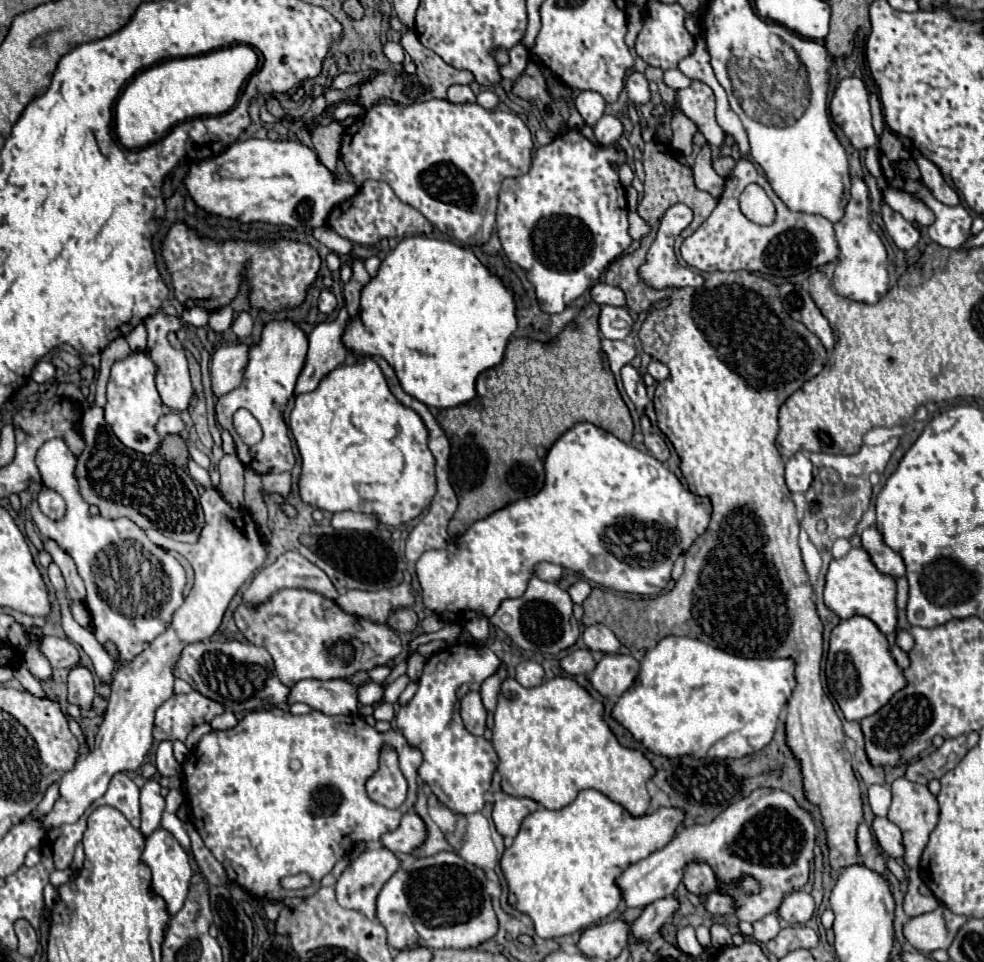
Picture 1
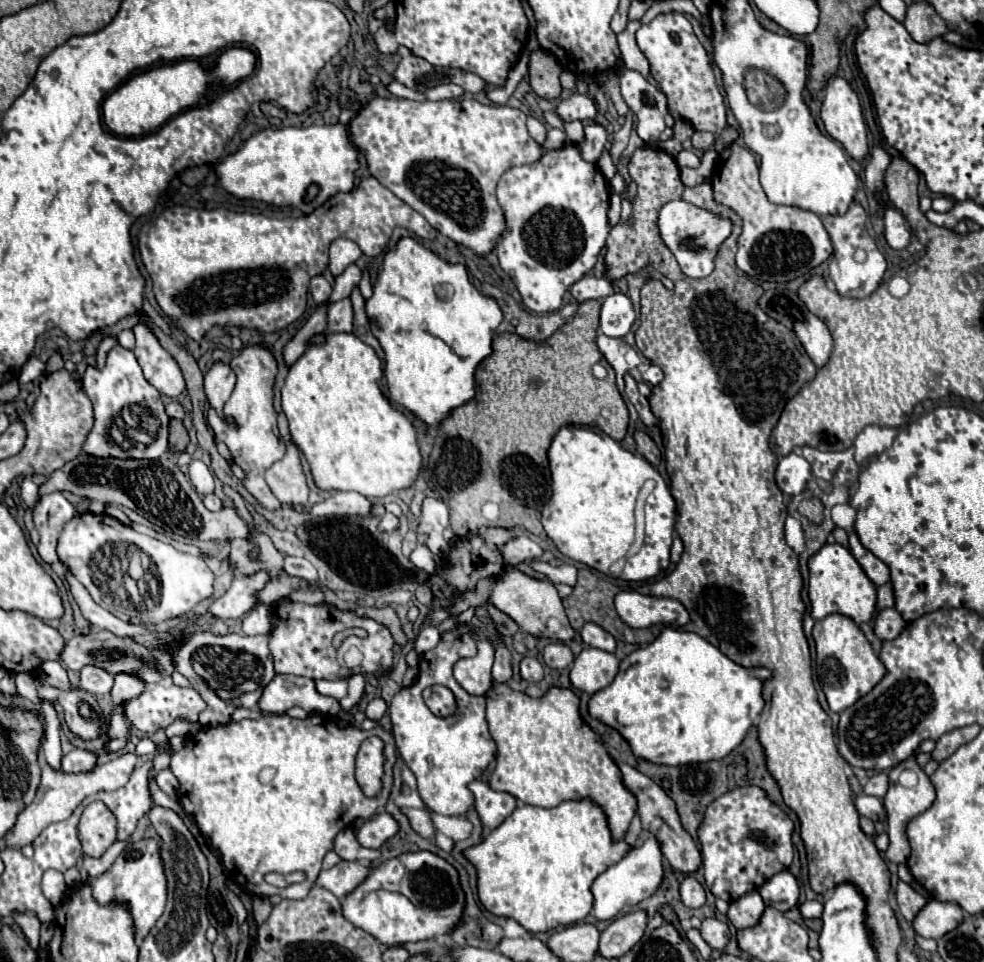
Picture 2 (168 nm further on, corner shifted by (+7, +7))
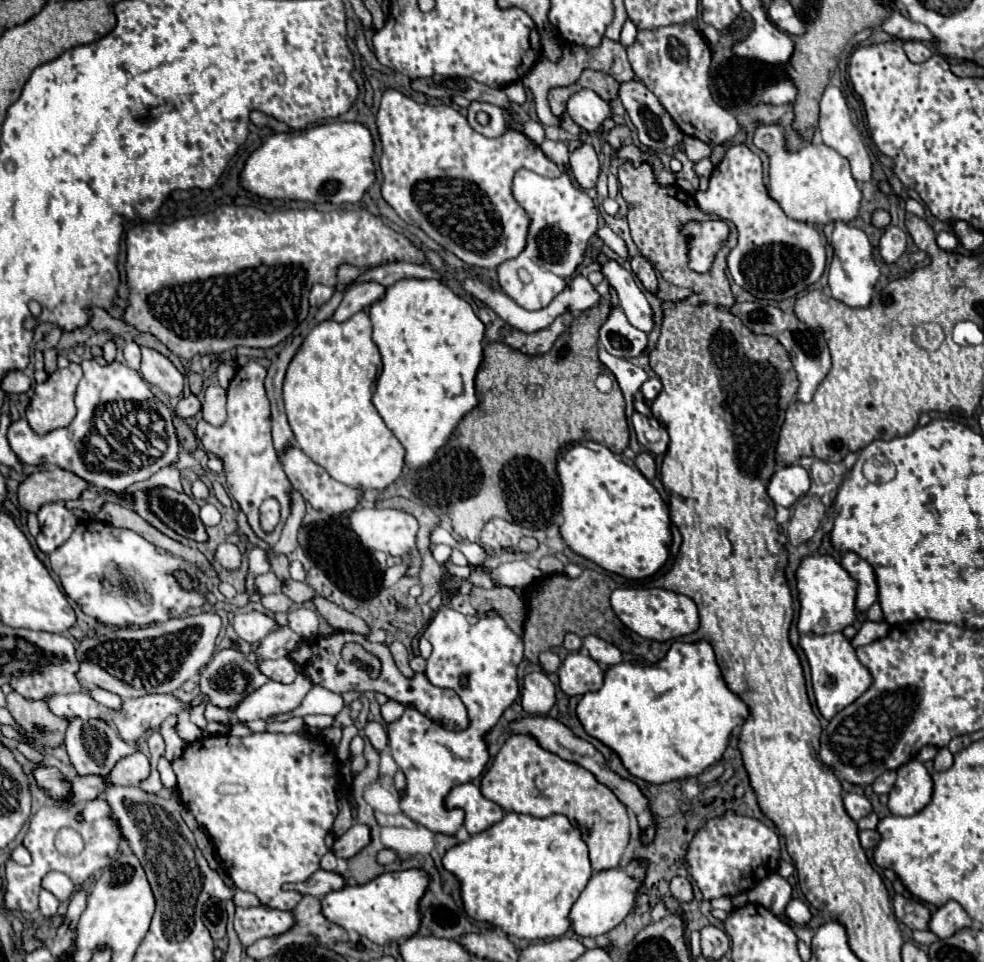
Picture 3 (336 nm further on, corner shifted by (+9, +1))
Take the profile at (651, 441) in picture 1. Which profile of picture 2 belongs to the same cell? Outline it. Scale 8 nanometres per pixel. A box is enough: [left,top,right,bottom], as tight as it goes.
[635,432,661,466]

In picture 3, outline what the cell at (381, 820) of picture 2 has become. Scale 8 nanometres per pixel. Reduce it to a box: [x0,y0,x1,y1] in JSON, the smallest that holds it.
[333,822,371,860]

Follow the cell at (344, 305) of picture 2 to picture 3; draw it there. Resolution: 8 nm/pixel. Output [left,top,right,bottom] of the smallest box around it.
[333,282,385,322]

